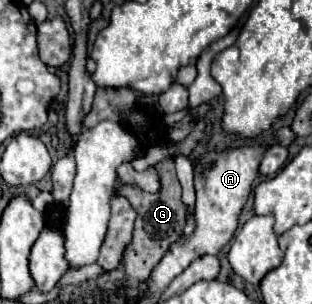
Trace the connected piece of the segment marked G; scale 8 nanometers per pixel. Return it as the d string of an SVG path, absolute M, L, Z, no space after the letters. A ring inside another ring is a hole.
M163 160L157 164L161 180L163 180L163 190L159 194L149 194L143 192L141 188L135 186L119 186L119 194L123 194L131 206L137 210L137 220L135 220L135 230L133 230L133 240L131 244L125 248L125 272L127 278L121 282L129 282L131 286L137 286L141 280L145 280L151 270L155 268L155 264L159 264L159 260L163 258L163 254L167 252L167 248L181 236L183 232L183 224L185 224L185 208L181 202L181 186L179 180L175 176L175 166L173 160Z

